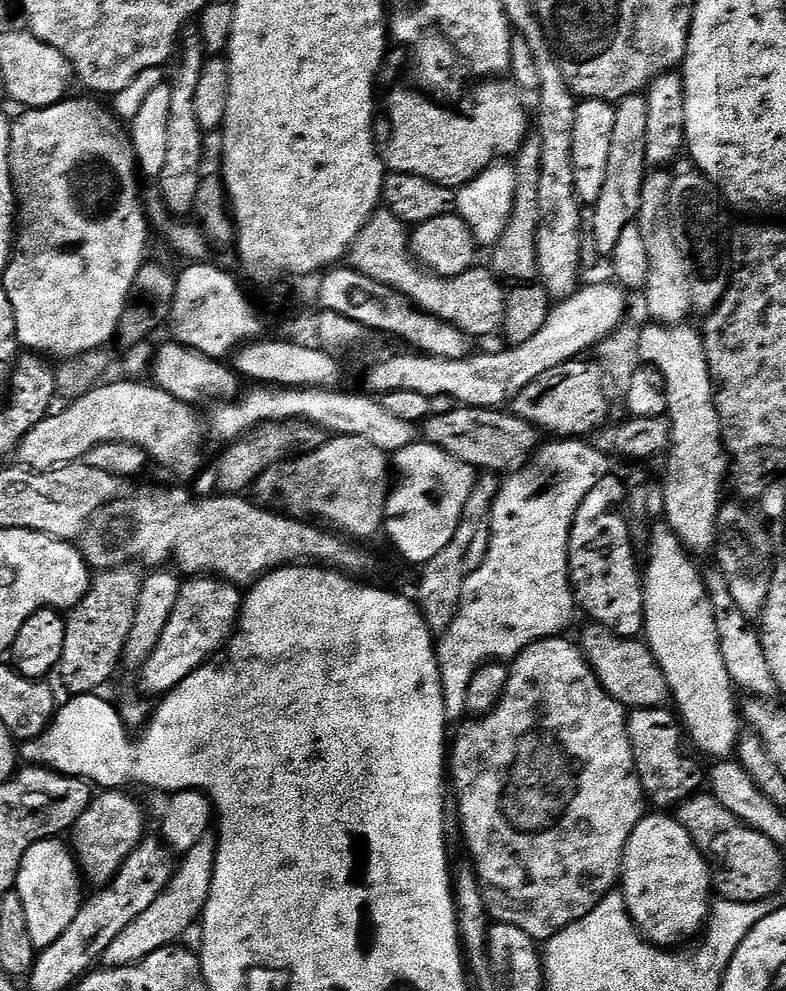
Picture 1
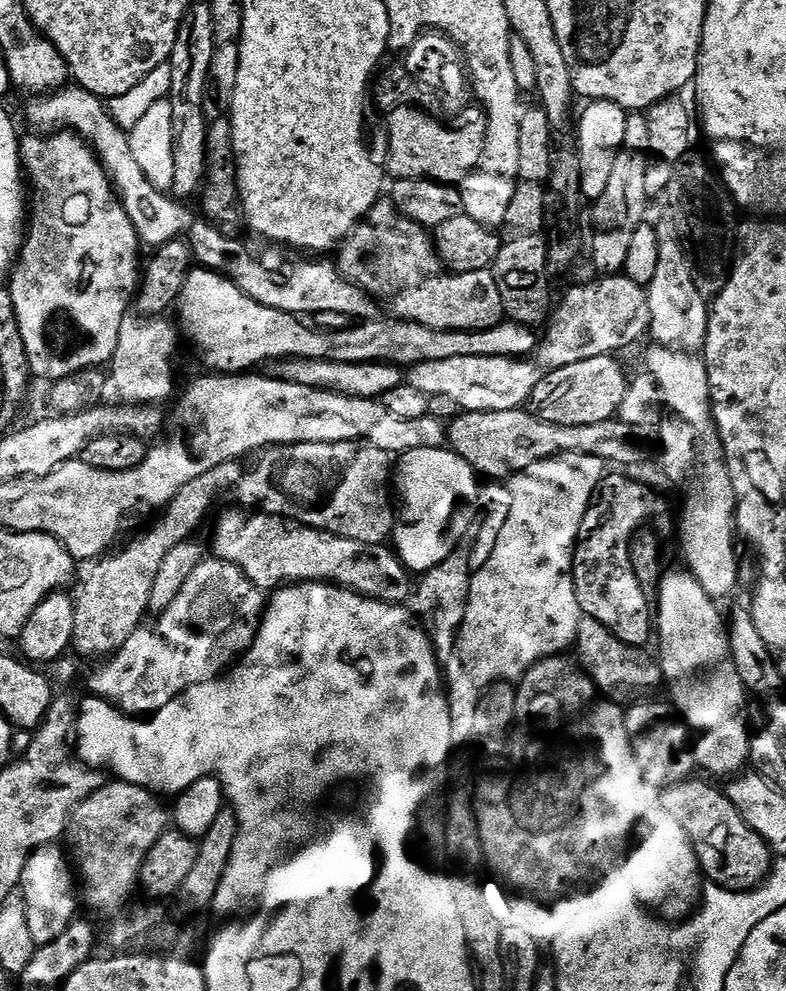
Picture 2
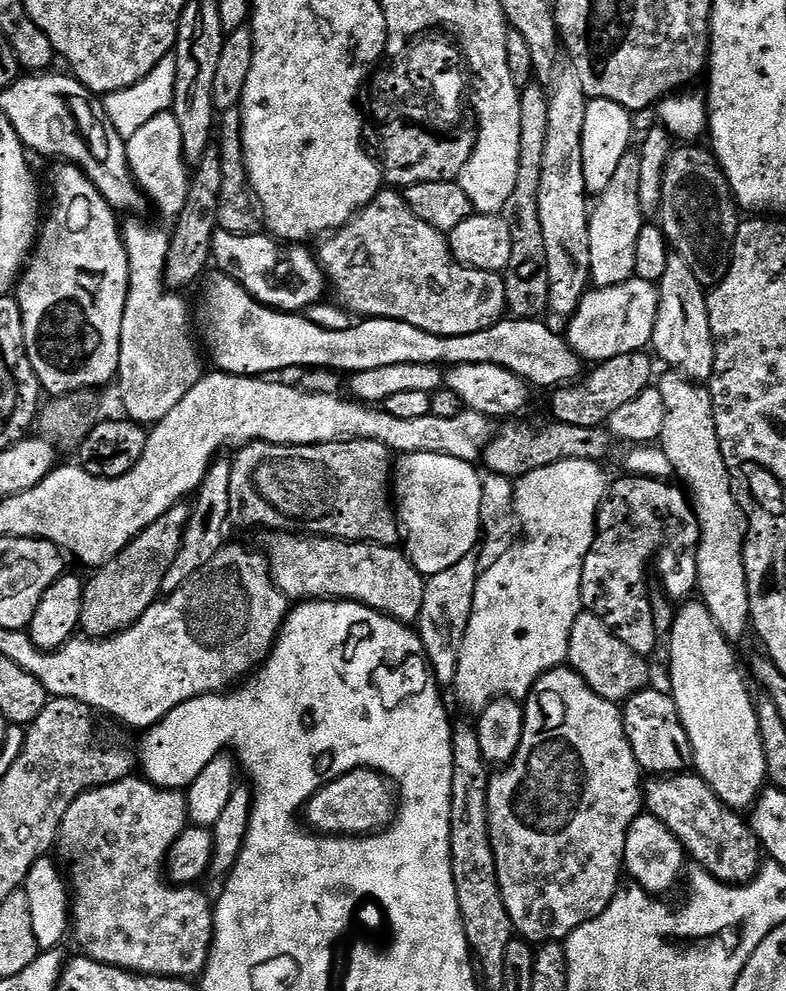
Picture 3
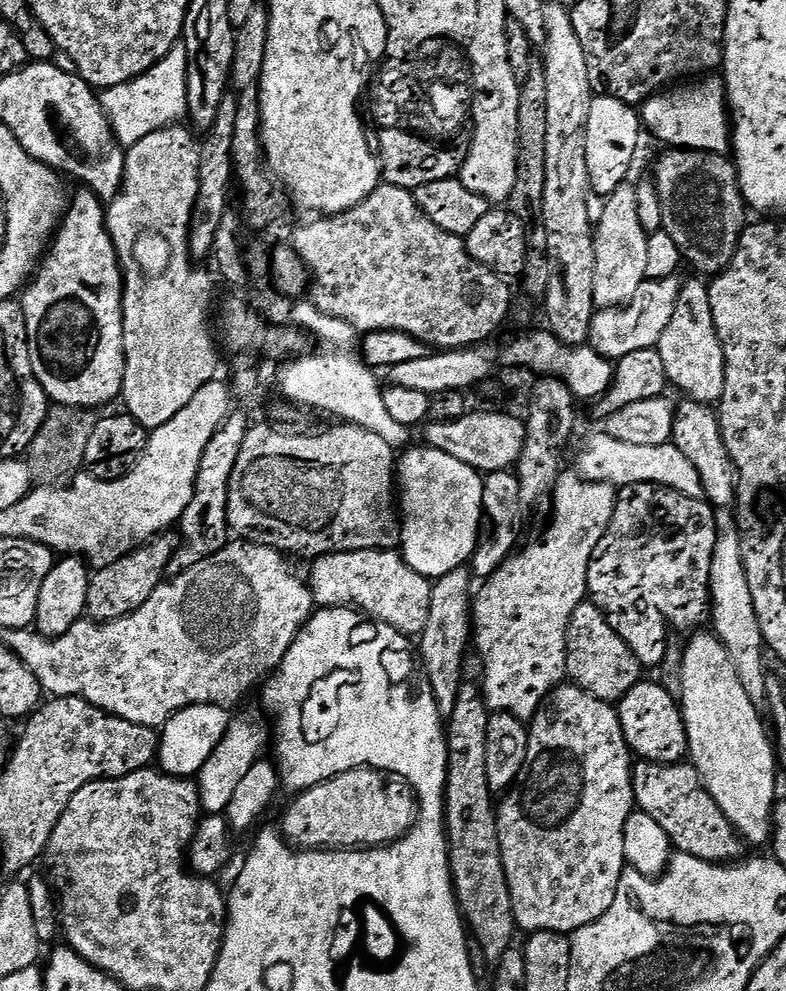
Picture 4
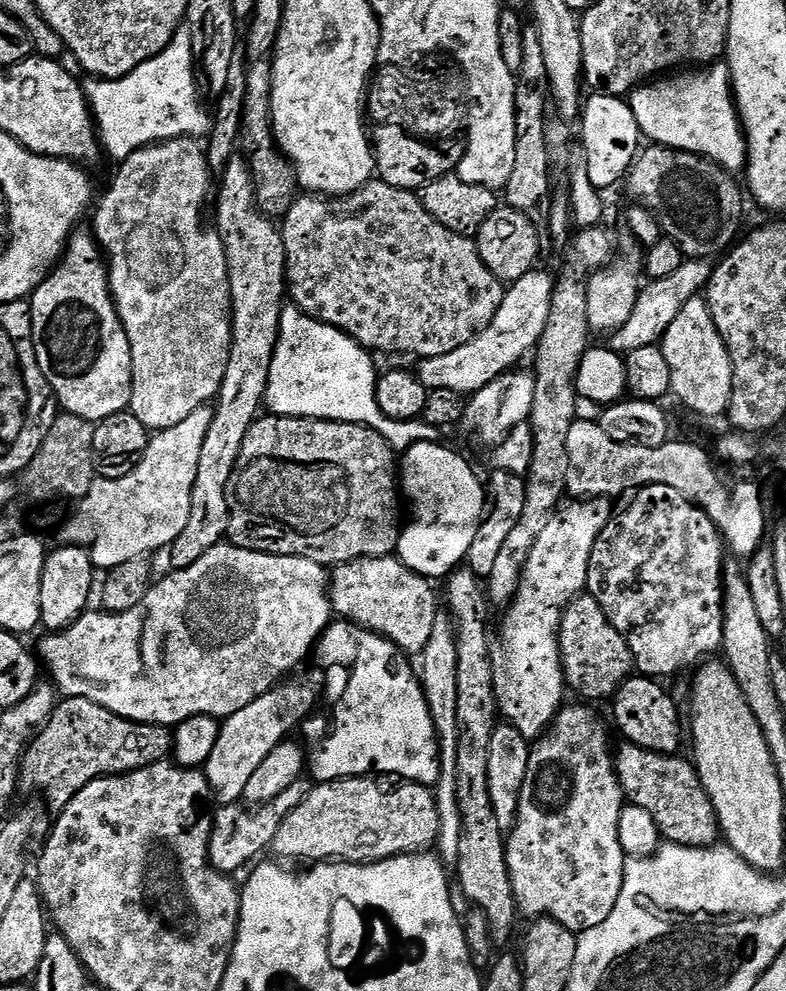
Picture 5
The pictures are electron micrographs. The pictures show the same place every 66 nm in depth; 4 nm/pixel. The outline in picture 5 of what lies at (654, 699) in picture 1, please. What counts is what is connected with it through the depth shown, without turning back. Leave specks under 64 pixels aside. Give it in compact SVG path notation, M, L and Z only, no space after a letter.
M587 594L577 596L564 609L564 617L560 623L560 661L564 667L567 687L571 691L573 688L578 695L585 696L580 697L585 701L607 701L615 697L624 681L634 672L630 646L626 646L622 634L614 630L602 606L598 606L595 598Z

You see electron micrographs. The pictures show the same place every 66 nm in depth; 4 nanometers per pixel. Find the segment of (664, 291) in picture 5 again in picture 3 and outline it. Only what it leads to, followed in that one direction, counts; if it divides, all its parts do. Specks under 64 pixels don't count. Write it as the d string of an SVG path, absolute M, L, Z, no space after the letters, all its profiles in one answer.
M633 278L609 288L588 290L576 312L567 321L568 345L584 362L603 362L618 355L643 352L652 343L659 309L660 290L650 280Z

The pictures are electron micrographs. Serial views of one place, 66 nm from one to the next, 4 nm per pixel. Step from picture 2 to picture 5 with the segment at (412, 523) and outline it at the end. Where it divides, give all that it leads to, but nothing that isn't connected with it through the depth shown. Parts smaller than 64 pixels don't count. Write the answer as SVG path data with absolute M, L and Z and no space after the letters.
M425 442L410 446L398 464L398 480L403 495L412 503L412 521L403 525L396 547L398 559L410 570L429 578L447 577L465 563L475 535L486 515L486 488L476 472L452 448L443 448L440 442Z

